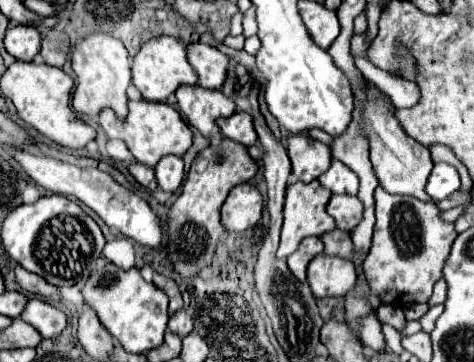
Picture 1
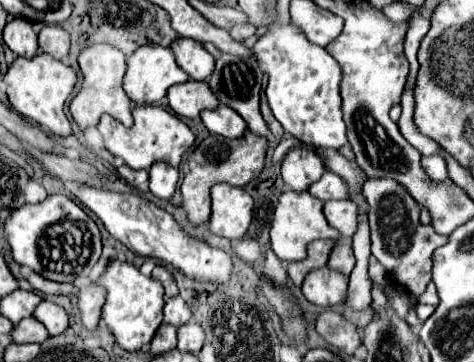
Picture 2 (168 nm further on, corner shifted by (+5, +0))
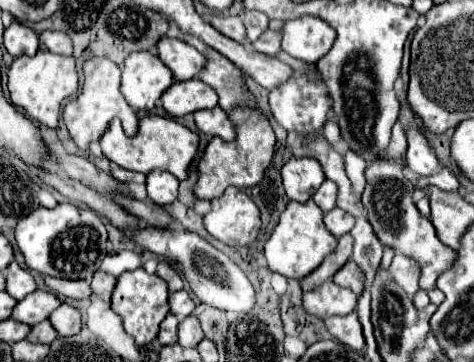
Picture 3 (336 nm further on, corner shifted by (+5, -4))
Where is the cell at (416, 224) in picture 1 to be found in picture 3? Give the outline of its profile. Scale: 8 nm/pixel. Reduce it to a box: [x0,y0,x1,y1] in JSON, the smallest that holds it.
[363,122,455,290]

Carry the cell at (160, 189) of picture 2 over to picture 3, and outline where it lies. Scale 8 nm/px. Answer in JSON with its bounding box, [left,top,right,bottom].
[147,170,179,206]

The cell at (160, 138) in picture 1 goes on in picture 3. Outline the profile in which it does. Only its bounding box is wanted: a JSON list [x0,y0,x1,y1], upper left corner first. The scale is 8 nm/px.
[99,114,199,180]

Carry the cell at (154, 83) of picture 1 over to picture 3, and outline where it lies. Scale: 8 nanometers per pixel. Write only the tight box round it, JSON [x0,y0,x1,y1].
[121,52,173,112]

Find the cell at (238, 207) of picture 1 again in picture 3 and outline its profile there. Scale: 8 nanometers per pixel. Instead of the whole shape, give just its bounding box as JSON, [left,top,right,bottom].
[203,186,261,246]

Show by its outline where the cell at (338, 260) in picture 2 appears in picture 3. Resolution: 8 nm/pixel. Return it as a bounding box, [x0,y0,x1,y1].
[333,260,363,294]

